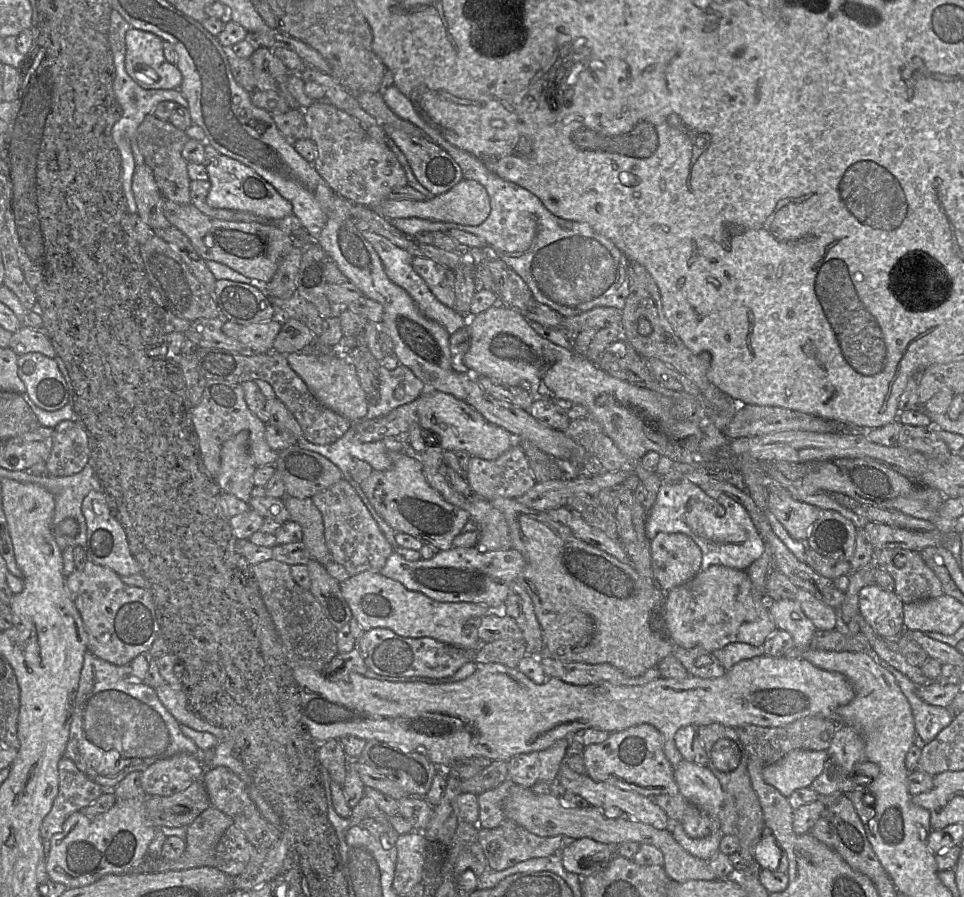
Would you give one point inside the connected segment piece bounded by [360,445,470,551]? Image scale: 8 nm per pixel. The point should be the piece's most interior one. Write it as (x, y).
(401, 495)

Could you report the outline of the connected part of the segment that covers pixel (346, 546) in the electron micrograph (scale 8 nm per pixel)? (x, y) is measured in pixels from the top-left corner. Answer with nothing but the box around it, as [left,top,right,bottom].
[312,478,394,575]

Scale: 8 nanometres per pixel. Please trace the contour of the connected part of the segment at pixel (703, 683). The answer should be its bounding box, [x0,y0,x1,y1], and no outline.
[292,655,855,771]

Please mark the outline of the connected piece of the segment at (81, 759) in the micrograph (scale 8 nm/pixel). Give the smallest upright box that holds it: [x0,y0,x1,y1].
[64,651,198,790]

